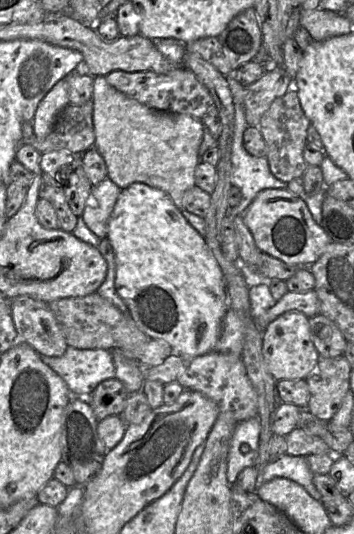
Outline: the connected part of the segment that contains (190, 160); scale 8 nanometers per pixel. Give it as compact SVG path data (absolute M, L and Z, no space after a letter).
M102 75L94 77L92 101L94 106L94 146L105 159L107 176L121 188L134 182L145 182L151 186L162 188L181 211L184 208L182 206L184 192L195 186L195 169L200 161L199 147L203 137L202 119L185 113L173 113L150 108L118 91Z

